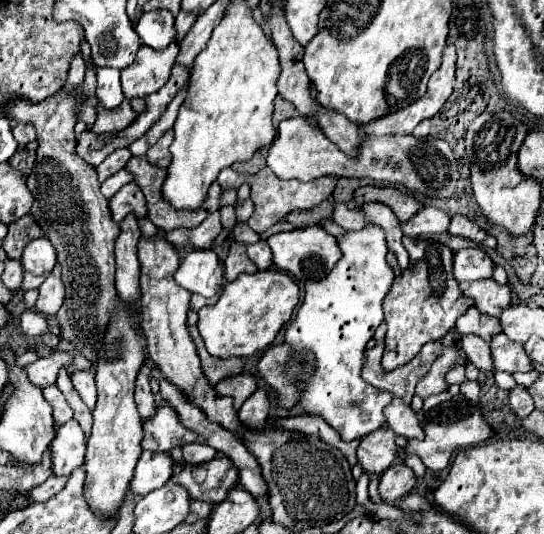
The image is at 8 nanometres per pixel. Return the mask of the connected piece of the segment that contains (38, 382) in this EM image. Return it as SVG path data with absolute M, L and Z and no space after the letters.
M56 352L50 358L38 358L36 362L26 366L26 374L30 378L30 382L38 388L46 388L50 384L56 382L56 374L60 368L68 366L72 362L72 358L66 352Z

